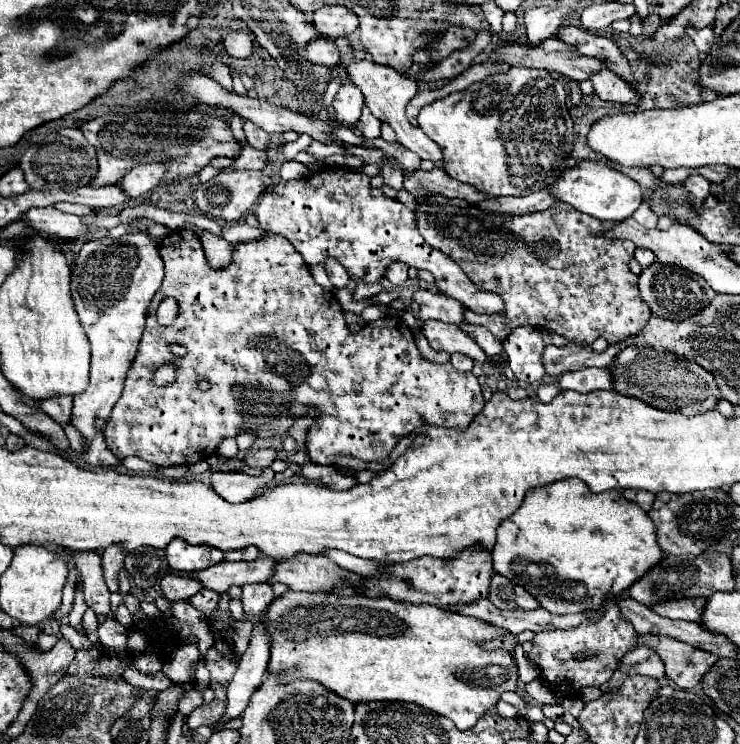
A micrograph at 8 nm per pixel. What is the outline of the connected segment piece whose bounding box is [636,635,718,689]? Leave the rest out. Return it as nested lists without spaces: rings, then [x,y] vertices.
[[[638,635],[636,645],[652,647],[666,667],[666,677],[680,689],[692,689],[716,663],[716,655],[694,649],[688,643],[680,643],[672,637]]]

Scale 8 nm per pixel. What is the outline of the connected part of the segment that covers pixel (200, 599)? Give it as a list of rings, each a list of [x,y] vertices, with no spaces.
[[[202,589],[194,597],[190,597],[190,605],[194,605],[204,615],[210,615],[212,611],[216,611],[218,601],[220,601],[220,595],[214,593],[214,591],[208,591],[208,589]]]

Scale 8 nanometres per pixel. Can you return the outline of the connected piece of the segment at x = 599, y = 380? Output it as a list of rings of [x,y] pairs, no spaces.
[[[580,369],[560,375],[560,387],[572,389],[578,393],[590,393],[596,389],[612,389],[612,377],[608,369]]]

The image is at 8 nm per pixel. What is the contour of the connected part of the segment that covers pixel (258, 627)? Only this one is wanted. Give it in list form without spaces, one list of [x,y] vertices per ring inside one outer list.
[[[258,619],[252,631],[248,651],[242,655],[240,665],[234,673],[234,679],[228,685],[228,705],[226,705],[222,719],[216,723],[218,727],[222,727],[226,721],[238,719],[244,713],[252,693],[260,689],[260,683],[264,683],[266,669],[268,669],[268,657],[270,657],[268,635]]]

